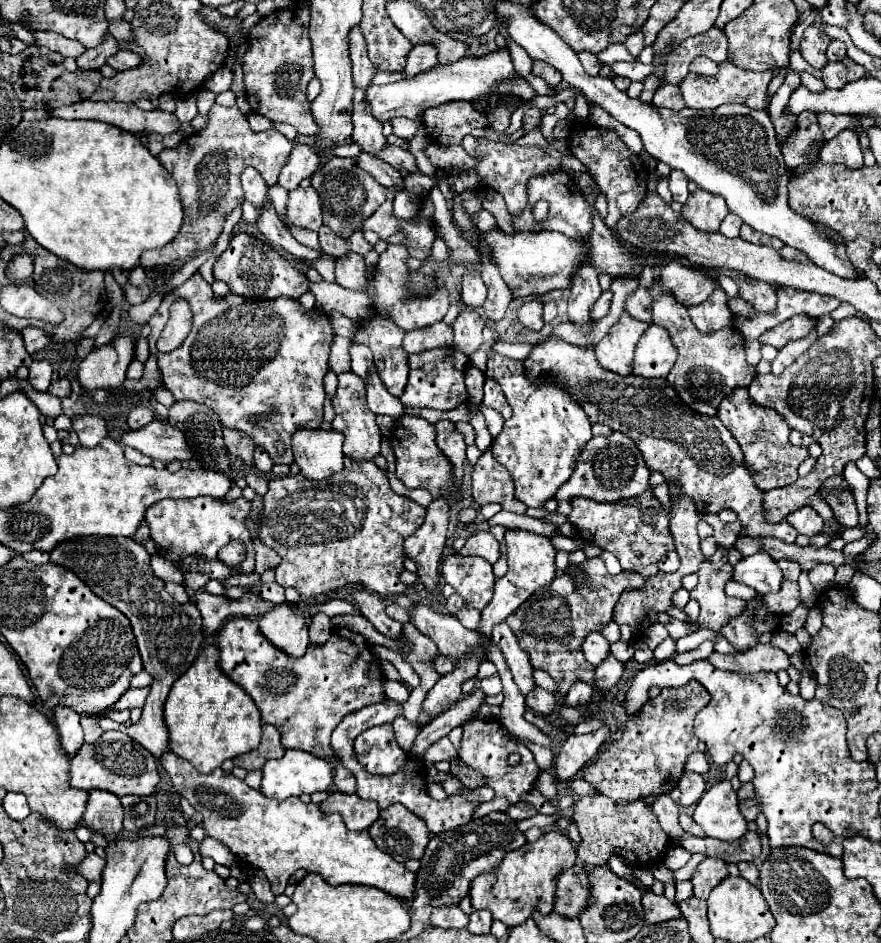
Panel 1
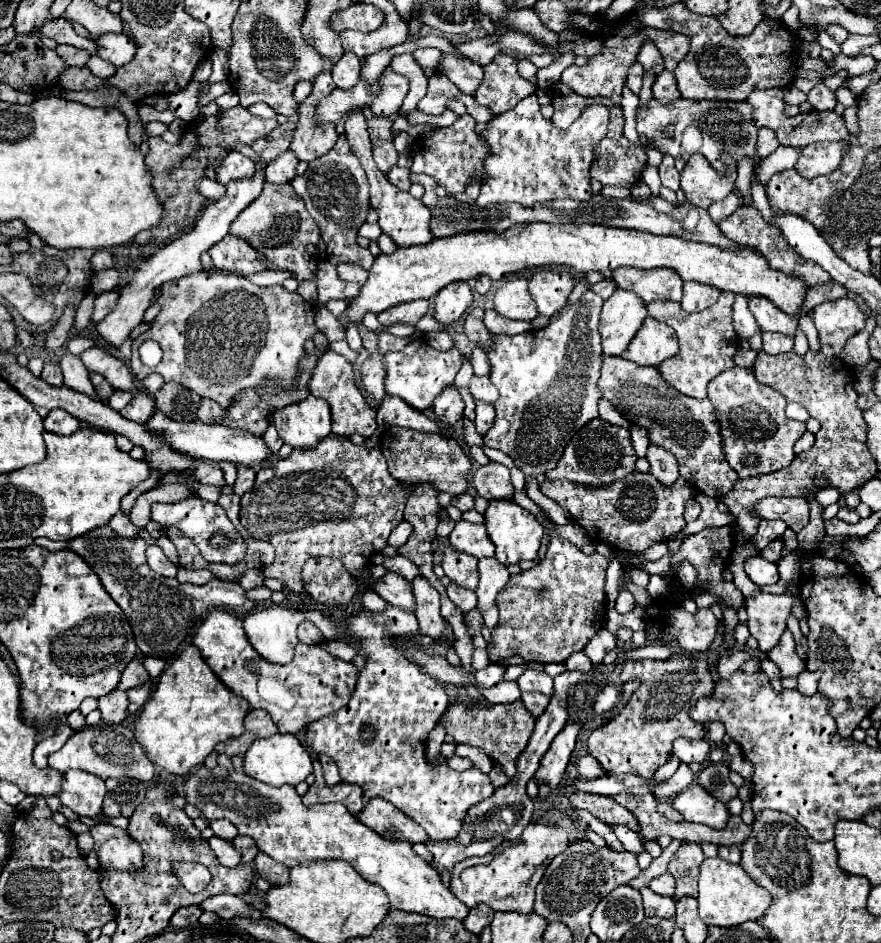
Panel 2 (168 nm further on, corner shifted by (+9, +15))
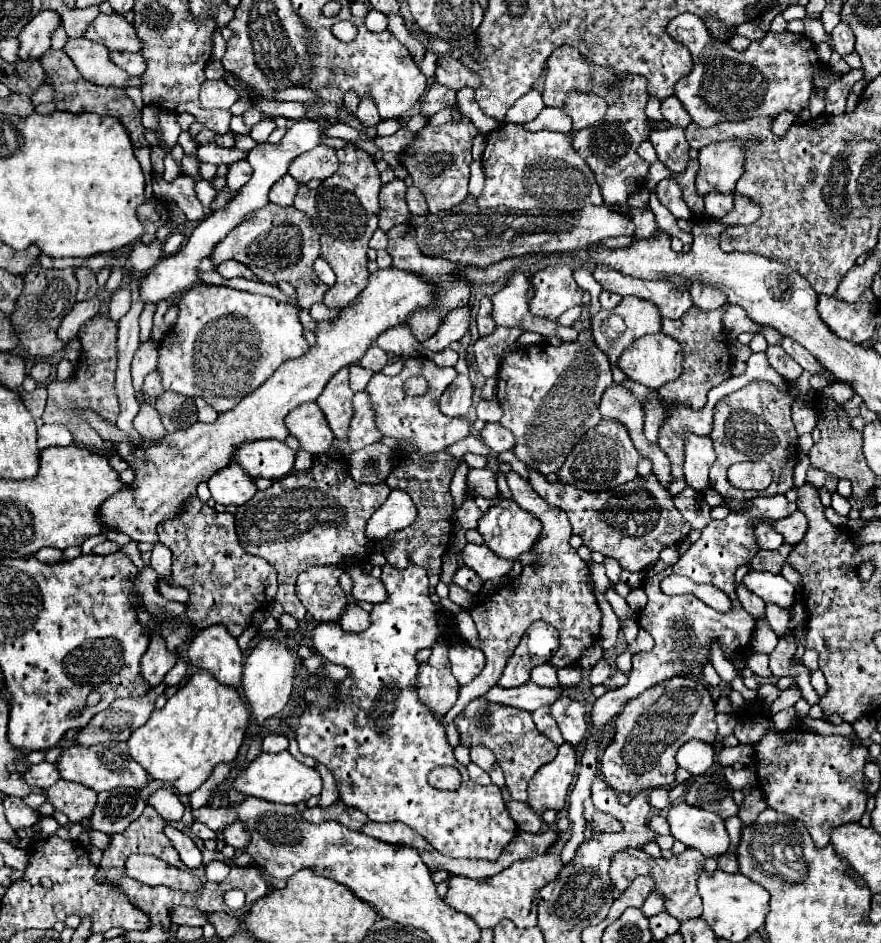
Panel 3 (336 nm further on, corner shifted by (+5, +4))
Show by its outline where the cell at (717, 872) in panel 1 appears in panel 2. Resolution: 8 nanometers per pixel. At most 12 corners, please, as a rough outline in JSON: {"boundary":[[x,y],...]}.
{"boundary":[[684,842],[668,862],[676,878],[674,900],[698,896],[696,876],[704,852]]}

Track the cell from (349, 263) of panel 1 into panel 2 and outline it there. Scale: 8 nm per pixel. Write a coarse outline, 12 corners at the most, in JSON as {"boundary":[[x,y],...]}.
{"boundary":[[340,134],[292,188],[332,264],[370,270],[356,242],[368,180]]}

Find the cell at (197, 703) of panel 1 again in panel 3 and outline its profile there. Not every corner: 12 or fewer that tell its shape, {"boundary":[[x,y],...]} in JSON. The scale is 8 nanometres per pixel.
{"boundary":[[200,669],[130,735],[190,795],[236,759],[250,713]]}

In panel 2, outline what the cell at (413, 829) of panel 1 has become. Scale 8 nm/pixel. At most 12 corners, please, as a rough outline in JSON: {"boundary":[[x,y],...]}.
{"boundary":[[368,800],[358,820],[388,840],[428,842],[394,804]]}

